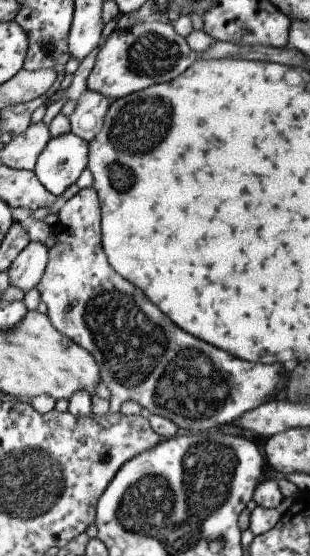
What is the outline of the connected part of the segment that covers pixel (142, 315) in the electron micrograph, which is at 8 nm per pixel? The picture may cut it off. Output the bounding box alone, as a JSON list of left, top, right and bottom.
[36,186,285,432]

